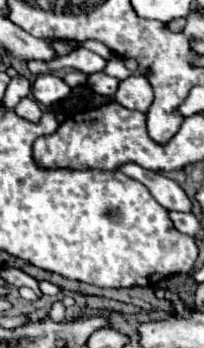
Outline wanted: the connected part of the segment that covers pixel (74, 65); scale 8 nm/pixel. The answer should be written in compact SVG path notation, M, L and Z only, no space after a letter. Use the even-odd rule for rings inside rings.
M75 49L71 55L61 57L61 59L49 59L49 61L29 61L29 71L35 75L47 73L47 71L57 71L57 69L77 69L83 73L97 73L105 67L105 59L99 57L97 53L89 49Z

